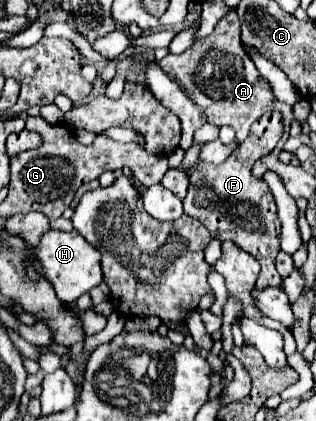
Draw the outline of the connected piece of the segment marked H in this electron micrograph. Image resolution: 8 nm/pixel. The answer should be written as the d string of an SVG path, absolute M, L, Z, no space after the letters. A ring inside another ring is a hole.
M49 231L41 237L41 243L35 247L35 255L41 261L45 277L55 287L55 293L61 301L73 303L83 293L89 293L93 287L103 283L103 269L101 269L101 253L99 249L91 247L77 231Z

